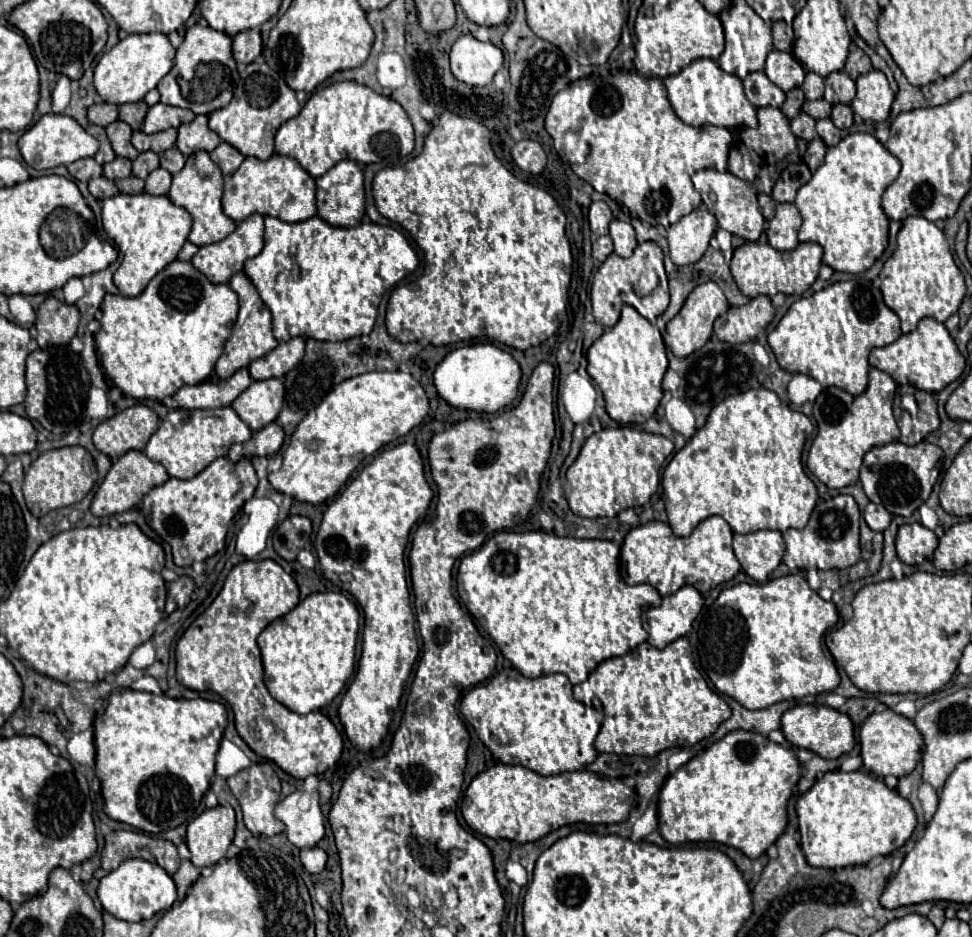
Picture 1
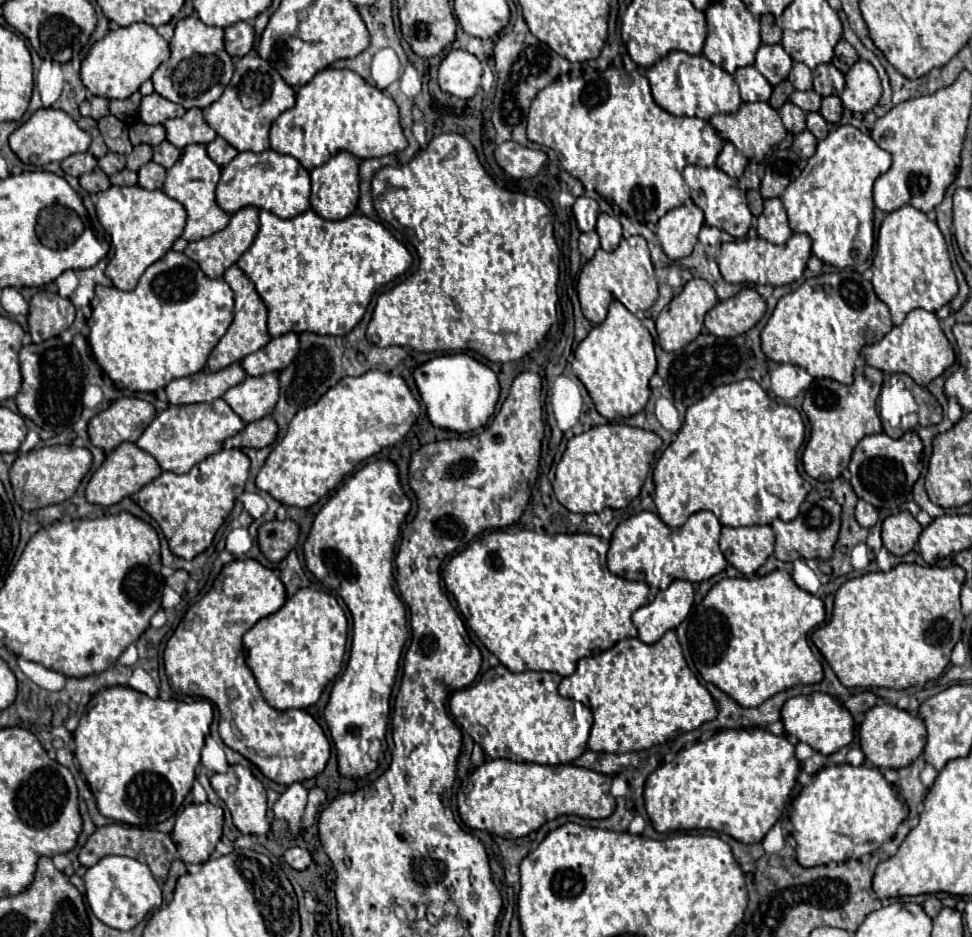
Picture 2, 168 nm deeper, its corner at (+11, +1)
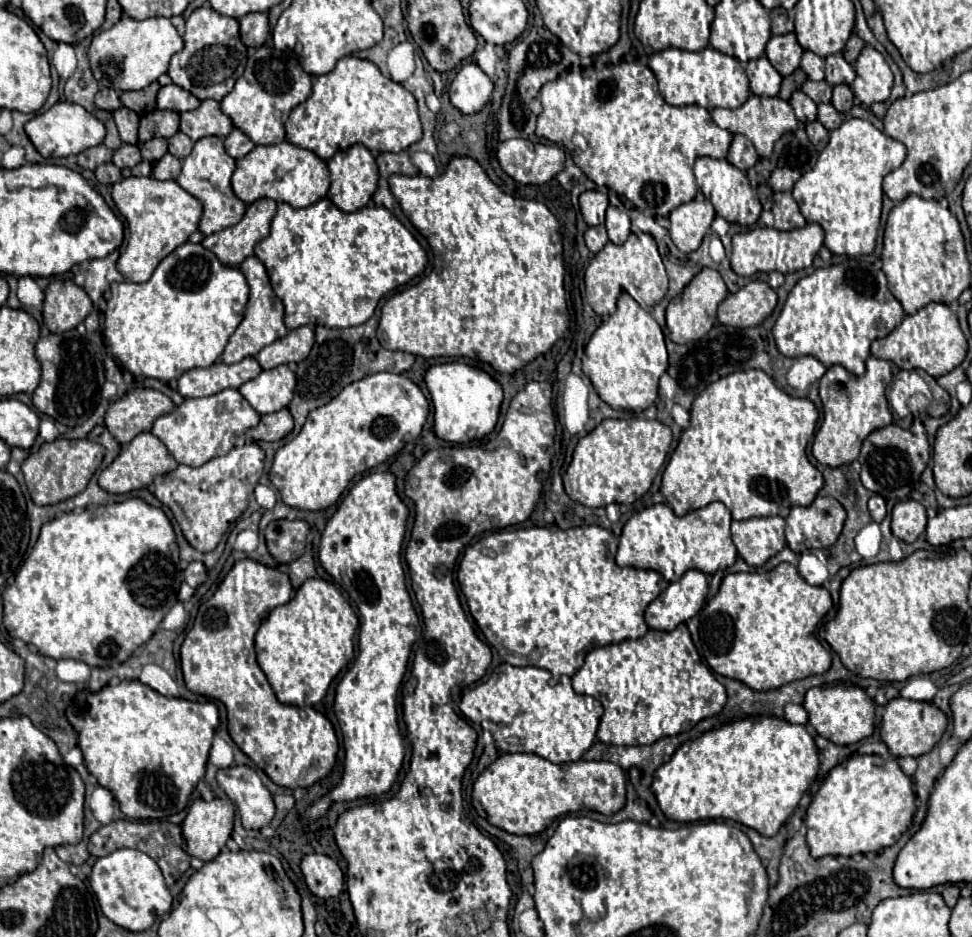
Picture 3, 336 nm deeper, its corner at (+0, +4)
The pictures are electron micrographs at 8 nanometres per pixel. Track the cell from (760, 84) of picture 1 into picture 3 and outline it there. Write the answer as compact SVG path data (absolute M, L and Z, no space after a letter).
M758 57L754 61L748 61L746 75L750 79L750 89L754 95L760 95L760 97L778 95L782 75L770 65L770 61L766 57Z

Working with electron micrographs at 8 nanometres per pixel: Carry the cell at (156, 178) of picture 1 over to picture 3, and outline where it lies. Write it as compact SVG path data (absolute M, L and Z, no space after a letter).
M166 153L160 161L154 163L154 171L152 171L152 177L154 179L176 179L180 175L180 167L182 167L182 161L170 153Z

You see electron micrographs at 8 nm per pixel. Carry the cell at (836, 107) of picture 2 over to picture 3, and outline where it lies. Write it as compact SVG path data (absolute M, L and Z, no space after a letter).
M842 83L842 85L836 85L836 87L834 87L832 105L834 105L840 113L846 113L846 111L850 111L850 109L852 109L852 99L854 99L854 95L852 95L850 85Z

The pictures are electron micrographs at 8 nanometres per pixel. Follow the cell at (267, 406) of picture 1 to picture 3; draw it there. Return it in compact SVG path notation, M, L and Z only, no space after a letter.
M280 365L280 369L262 371L256 379L250 379L238 391L260 415L264 415L288 407L294 397L294 387L296 375L288 369L288 365Z

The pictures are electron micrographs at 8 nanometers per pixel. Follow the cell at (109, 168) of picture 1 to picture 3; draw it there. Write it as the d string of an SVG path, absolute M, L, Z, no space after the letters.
M122 145L120 149L114 151L114 159L112 159L112 163L120 169L122 167L134 167L140 161L142 161L142 155L140 155L138 145Z

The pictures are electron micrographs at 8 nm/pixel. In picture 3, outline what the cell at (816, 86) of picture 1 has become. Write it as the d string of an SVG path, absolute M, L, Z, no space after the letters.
M804 51L800 69L802 69L810 79L814 79L814 81L824 79L824 59L818 57L818 55L812 53L812 51Z

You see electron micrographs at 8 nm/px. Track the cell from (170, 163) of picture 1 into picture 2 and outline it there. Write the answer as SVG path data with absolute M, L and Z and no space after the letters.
M167 140L153 148L153 160L155 160L157 164L161 164L163 168L171 168L171 166L177 162L179 154L181 154L181 152L179 152L175 146L171 146Z

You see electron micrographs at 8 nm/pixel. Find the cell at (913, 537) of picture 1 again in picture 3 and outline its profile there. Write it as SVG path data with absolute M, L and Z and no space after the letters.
M908 499L900 501L892 509L892 533L906 541L912 543L916 541L926 529L926 509L922 503Z

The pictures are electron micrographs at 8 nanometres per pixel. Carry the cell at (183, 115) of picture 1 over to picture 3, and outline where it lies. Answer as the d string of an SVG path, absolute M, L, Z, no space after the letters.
M166 85L158 91L158 107L160 109L170 109L170 111L192 111L200 105L200 101L188 93L186 89L178 87L178 85Z

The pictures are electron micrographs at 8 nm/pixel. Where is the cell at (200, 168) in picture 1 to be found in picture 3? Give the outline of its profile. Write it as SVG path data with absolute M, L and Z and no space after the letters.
M202 137L200 141L196 141L192 153L182 161L182 173L178 175L176 181L180 183L182 189L186 189L204 205L204 215L198 227L204 235L212 235L238 223L246 211L246 203L240 201L230 187L230 177L236 167L234 163L236 161L226 153L224 141L220 137Z

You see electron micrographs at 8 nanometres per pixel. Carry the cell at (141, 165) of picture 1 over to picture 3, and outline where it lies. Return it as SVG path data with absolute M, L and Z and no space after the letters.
M162 137L142 143L142 157L144 157L144 161L156 163L166 151L168 151L168 141L162 139Z

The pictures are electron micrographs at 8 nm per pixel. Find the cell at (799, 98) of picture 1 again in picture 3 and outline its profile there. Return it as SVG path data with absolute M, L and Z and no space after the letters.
M798 69L798 71L794 71L792 75L788 75L788 77L784 77L782 79L782 87L780 87L780 97L782 99L790 99L790 95L804 83L804 79L806 79L806 75Z

